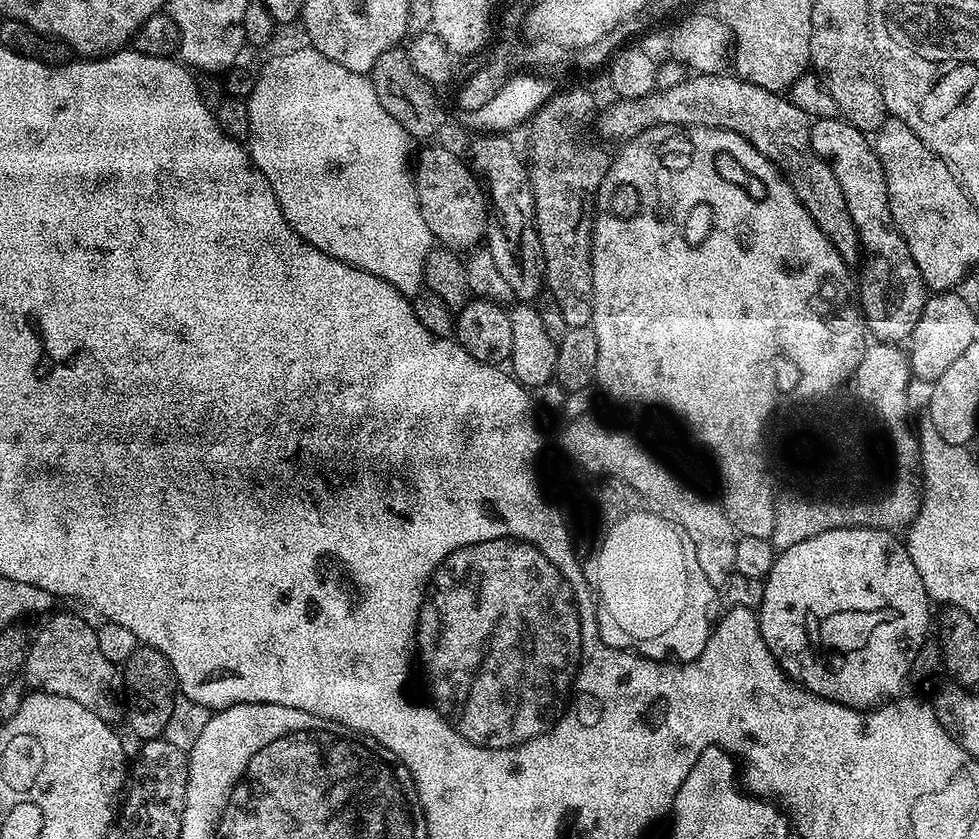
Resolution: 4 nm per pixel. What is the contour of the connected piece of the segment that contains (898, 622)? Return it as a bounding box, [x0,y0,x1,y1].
[758,528,930,710]

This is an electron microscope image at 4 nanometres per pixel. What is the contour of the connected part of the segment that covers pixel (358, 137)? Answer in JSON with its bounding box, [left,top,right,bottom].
[246,46,434,298]

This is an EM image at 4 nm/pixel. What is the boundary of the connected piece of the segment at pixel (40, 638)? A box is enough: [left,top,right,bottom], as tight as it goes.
[22,612,125,722]

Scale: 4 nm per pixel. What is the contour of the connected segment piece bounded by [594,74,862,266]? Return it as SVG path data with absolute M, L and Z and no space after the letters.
M692 74L681 79L674 86L651 92L648 96L638 97L637 100L617 99L615 103L605 112L603 109L594 124L595 131L600 131L608 140L621 139L620 141L627 142L635 136L641 136L647 128L654 128L657 124L675 124L681 128L721 128L746 138L746 142L756 147L781 172L794 190L794 194L798 194L810 218L814 218L814 222L818 224L818 230L826 234L826 238L832 243L834 250L838 252L845 264L852 266L861 259L860 239L854 222L850 218L850 210L842 194L842 186L838 186L838 178L834 178L830 166L814 150L810 117L802 110L798 110L798 106L794 106L787 95L762 90L762 86L754 86L735 74Z

